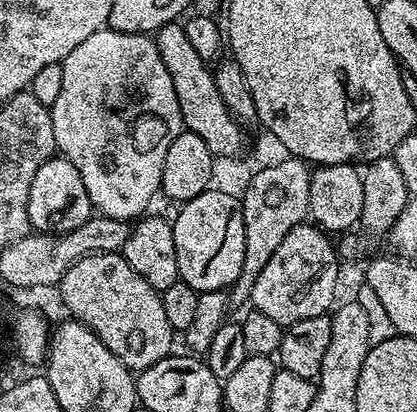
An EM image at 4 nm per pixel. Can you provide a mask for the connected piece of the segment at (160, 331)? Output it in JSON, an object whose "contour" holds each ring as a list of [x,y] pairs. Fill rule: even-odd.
{"contour":[[[123,252],[119,253],[91,253],[89,257],[83,257],[66,275],[60,280],[58,286],[60,297],[64,300],[64,305],[69,309],[71,316],[75,320],[82,322],[86,327],[90,327],[104,343],[122,359],[126,368],[139,371],[158,363],[163,357],[169,356],[173,352],[172,336],[174,330],[168,321],[168,312],[164,306],[163,296],[130,263],[126,263]]]}

